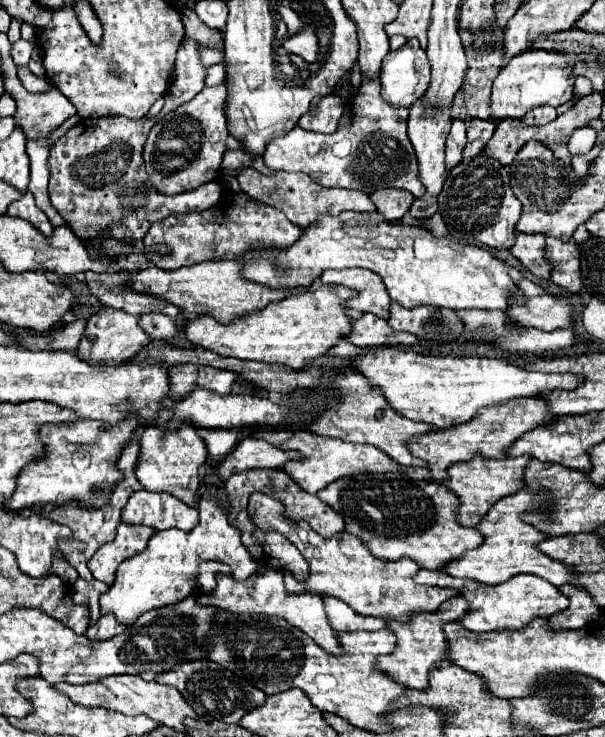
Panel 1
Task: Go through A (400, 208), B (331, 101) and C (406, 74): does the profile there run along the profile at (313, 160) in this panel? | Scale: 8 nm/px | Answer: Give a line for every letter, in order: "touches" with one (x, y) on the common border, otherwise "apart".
A: touches (396, 188)
B: touches (323, 132)
C: touches (386, 100)

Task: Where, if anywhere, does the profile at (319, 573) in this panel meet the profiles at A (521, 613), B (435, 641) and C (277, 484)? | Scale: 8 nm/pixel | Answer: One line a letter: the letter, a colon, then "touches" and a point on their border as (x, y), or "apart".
A: touches (434, 585)
B: touches (422, 611)
C: touches (316, 530)

